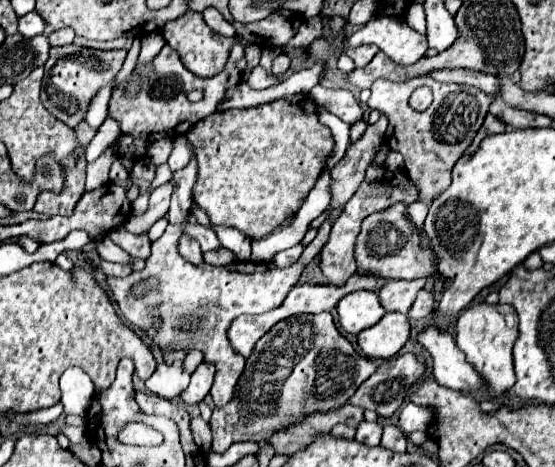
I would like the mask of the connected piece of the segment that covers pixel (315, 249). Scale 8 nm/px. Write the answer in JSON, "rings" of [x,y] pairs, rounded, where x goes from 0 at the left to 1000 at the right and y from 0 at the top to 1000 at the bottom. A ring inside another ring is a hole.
{"rings":[[[586,473],[575,486],[571,507],[546,533],[542,550],[528,567],[506,576],[506,572],[495,572],[492,563],[452,563],[452,559],[445,563],[420,559],[416,567],[405,567],[405,572],[387,572],[373,563],[348,567],[319,542],[319,512],[326,507],[330,486],[305,478],[297,499],[272,525],[272,550],[265,555],[265,572],[254,585],[236,585],[232,593],[222,593],[222,597],[196,593],[193,610],[204,623],[204,636],[218,670],[225,675],[225,683],[254,700],[258,709],[265,709],[265,717],[283,739],[301,747],[337,747],[337,752],[359,747],[369,760],[369,773],[387,782],[389,799],[380,846],[387,867],[402,872],[405,863],[413,863],[420,846],[420,829],[427,824],[427,812],[434,807],[434,794],[441,786],[441,769],[413,743],[409,704],[416,687],[434,670],[467,675],[503,657],[517,636],[517,627],[535,610],[550,567],[560,563],[589,525],[596,486],[600,486],[596,473]],[[268,593],[286,597],[283,619],[243,636],[236,627],[240,610]],[[279,657],[290,670],[290,692],[294,692],[290,704],[279,704],[276,683],[268,679],[268,666]]]}

